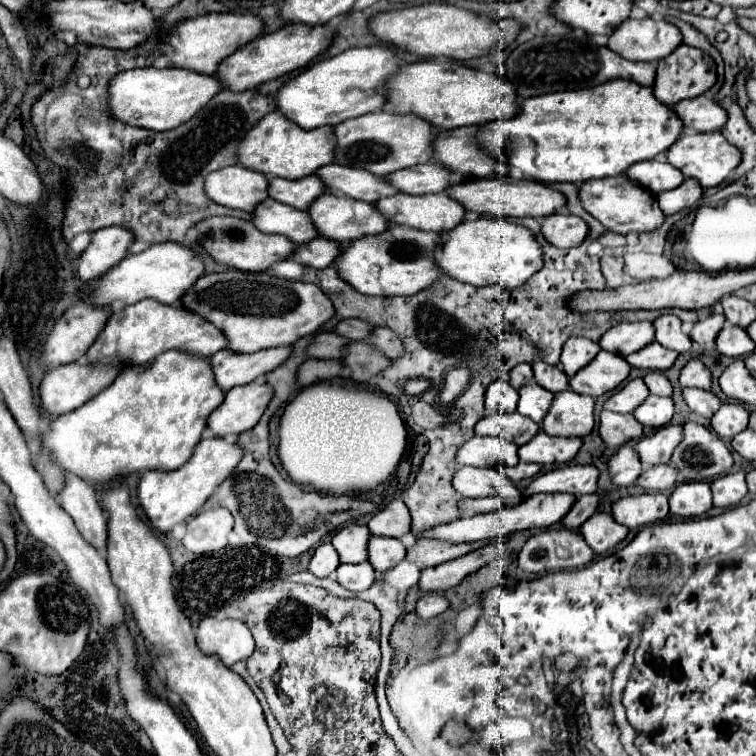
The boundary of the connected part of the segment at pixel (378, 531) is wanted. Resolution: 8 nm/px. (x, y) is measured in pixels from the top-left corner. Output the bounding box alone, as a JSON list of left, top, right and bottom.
[368,498,410,538]

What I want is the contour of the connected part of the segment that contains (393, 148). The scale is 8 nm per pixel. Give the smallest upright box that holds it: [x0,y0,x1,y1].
[334,110,432,176]

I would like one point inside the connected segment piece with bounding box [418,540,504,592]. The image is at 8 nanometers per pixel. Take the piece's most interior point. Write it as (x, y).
(450, 574)

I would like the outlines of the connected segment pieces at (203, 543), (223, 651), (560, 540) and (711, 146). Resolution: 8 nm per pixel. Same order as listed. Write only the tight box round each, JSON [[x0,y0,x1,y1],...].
[[182,508,234,554],[196,618,254,666],[518,528,594,574],[666,132,742,188]]

